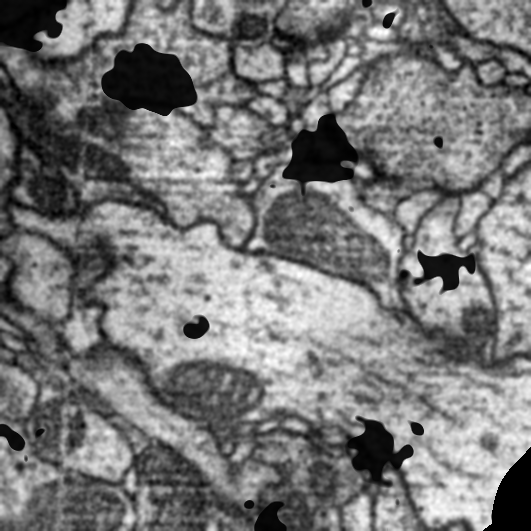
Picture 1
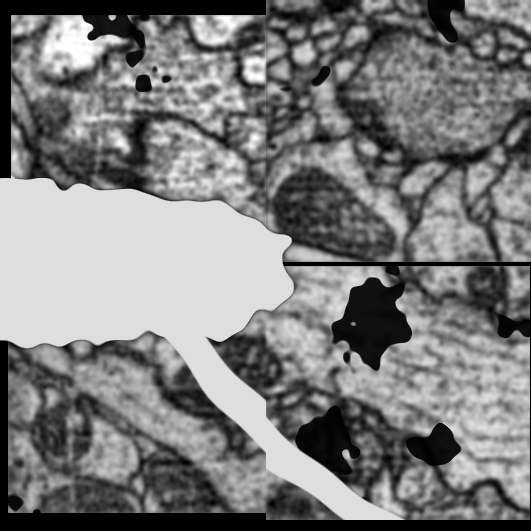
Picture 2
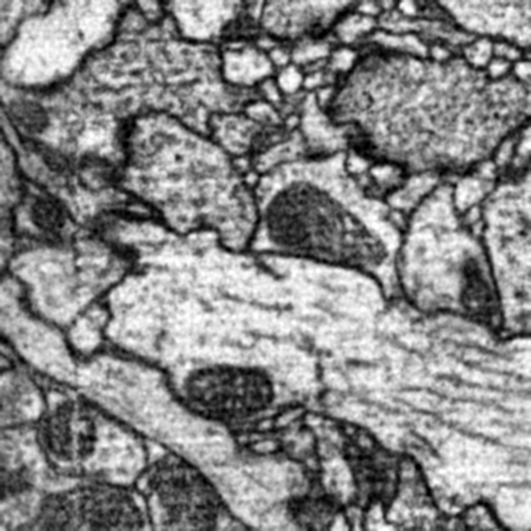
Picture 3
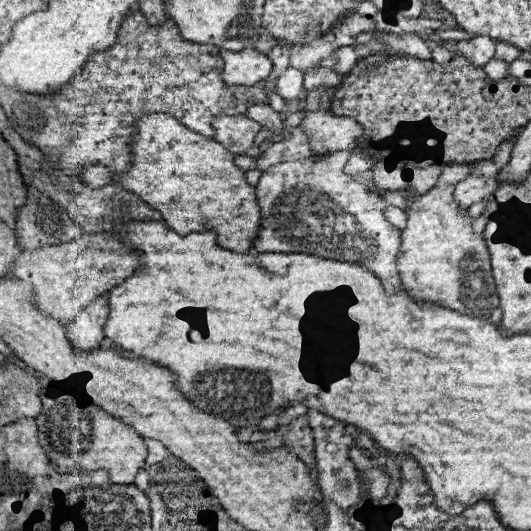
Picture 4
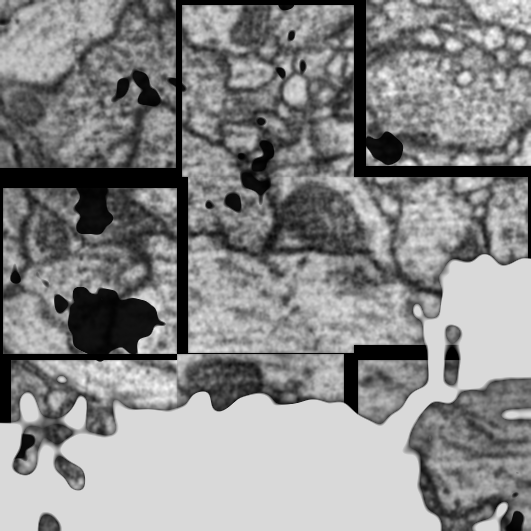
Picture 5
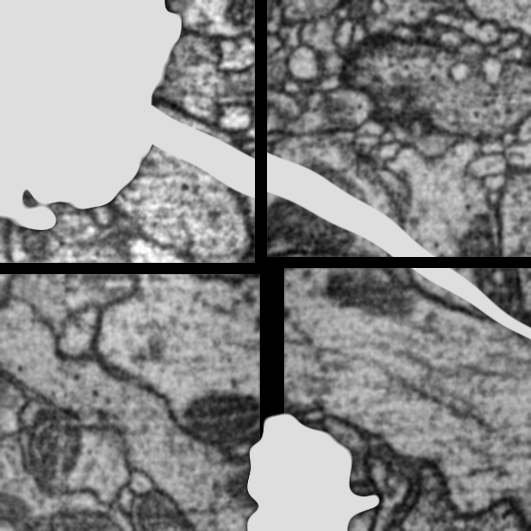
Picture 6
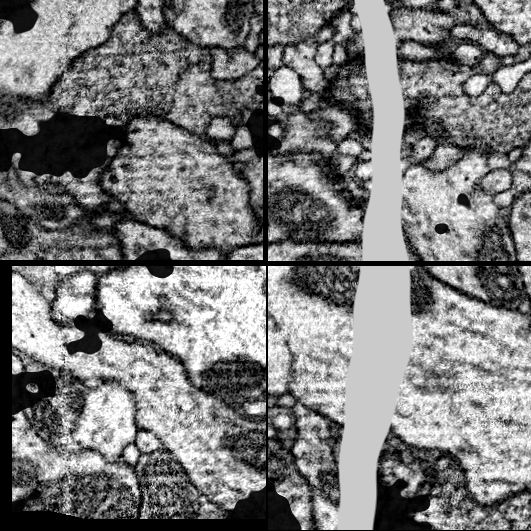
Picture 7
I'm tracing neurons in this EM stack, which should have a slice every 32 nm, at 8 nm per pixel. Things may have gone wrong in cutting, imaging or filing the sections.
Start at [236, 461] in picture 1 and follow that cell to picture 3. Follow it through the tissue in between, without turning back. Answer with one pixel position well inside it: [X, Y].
[265, 447]

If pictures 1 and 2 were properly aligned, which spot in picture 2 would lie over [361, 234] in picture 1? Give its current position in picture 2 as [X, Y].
[367, 215]

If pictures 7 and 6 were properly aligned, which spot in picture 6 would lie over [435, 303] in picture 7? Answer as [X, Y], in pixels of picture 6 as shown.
[419, 312]

